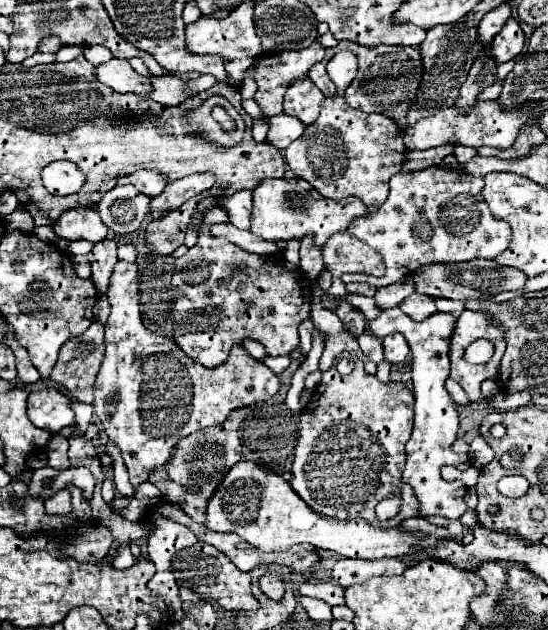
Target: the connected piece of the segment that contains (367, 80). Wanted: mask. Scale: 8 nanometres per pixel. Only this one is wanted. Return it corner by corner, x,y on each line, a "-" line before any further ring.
352,43
350,51
358,57
358,73
350,83
350,87
346,89
346,103
366,113
386,113
400,127
404,127
408,107
414,103
414,95
418,91
418,83
424,73
418,49
412,47
366,49

